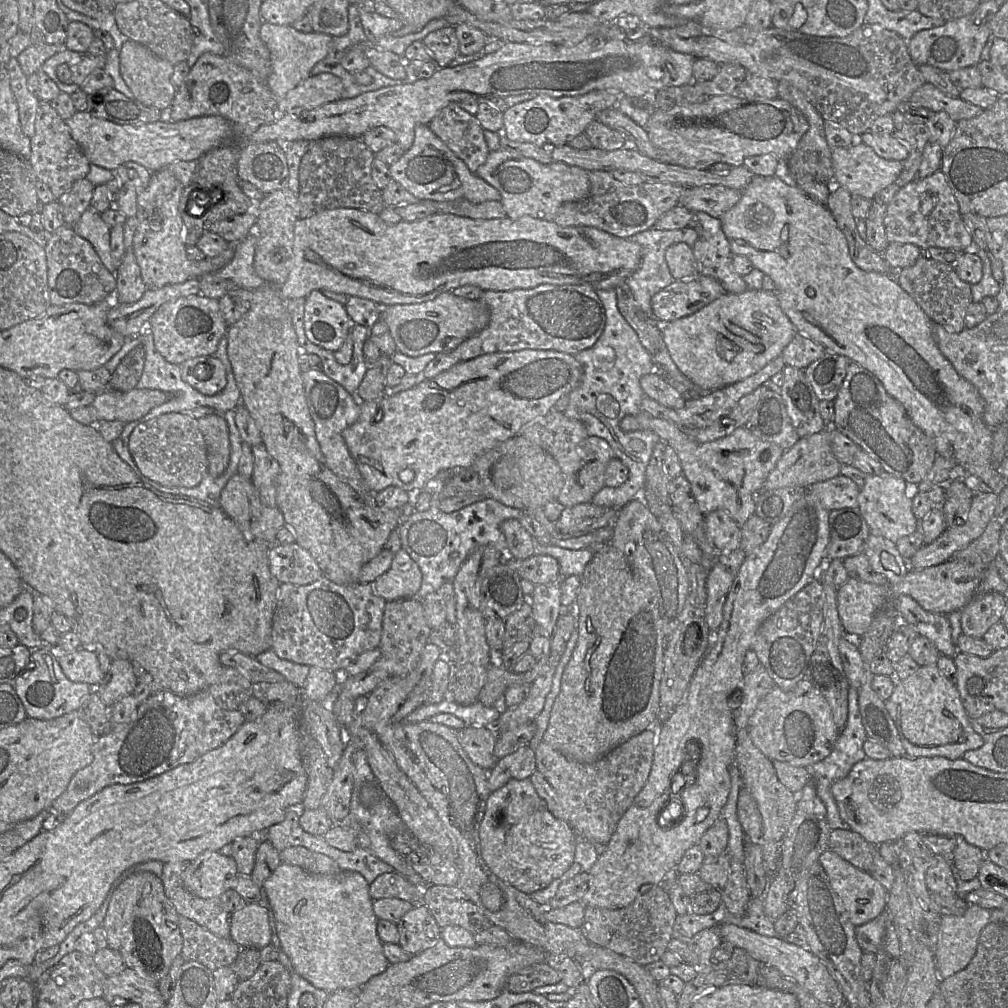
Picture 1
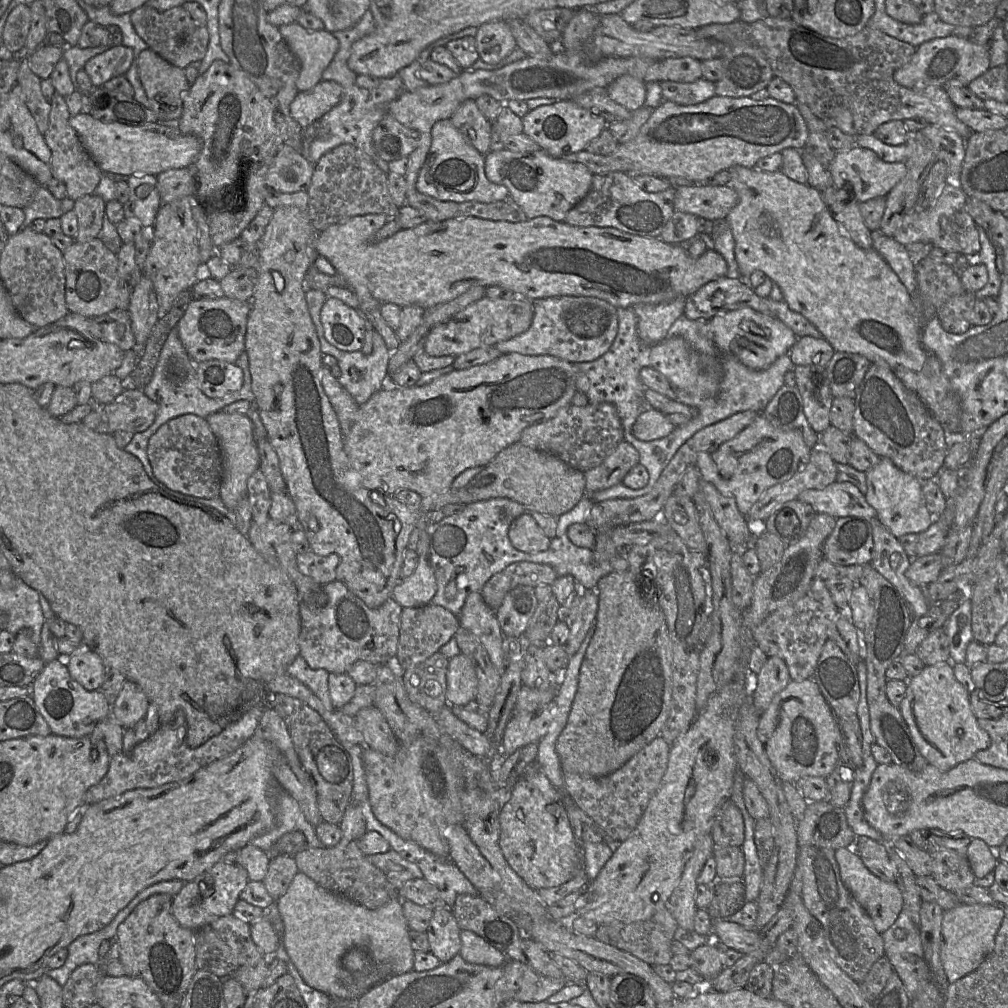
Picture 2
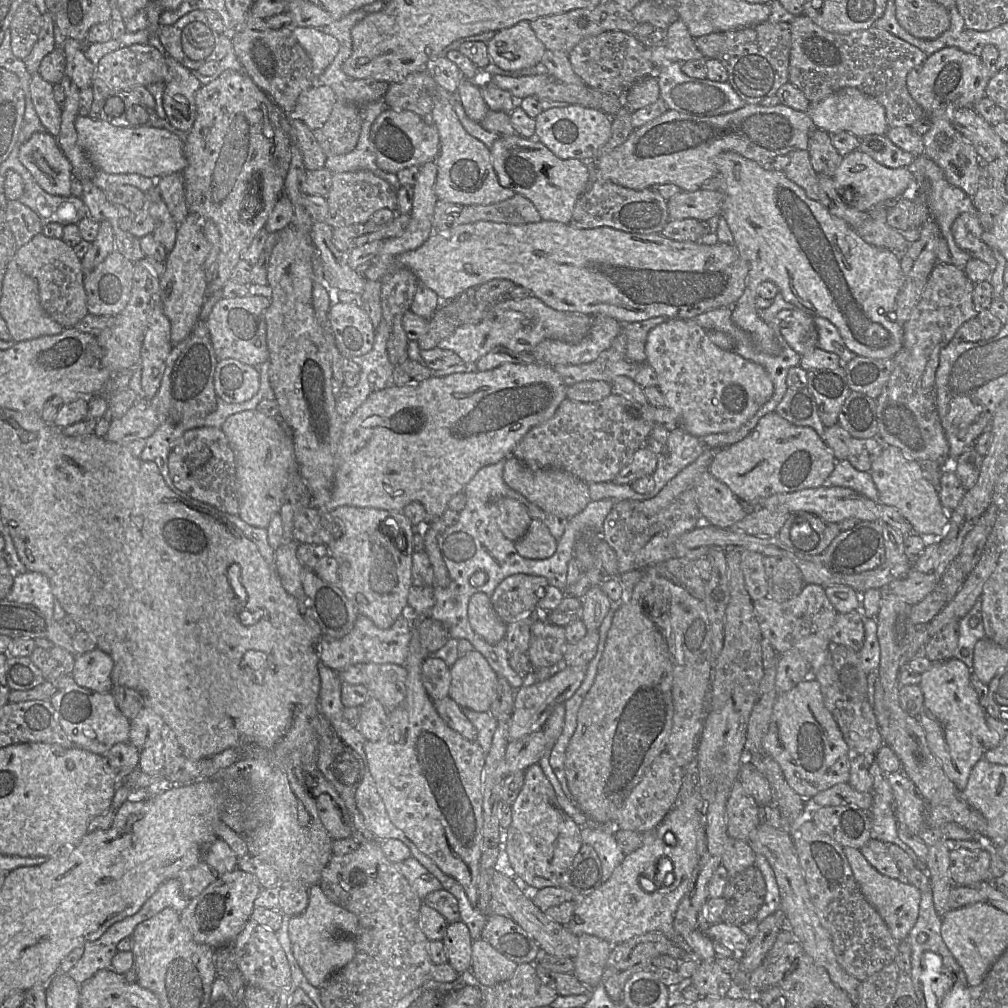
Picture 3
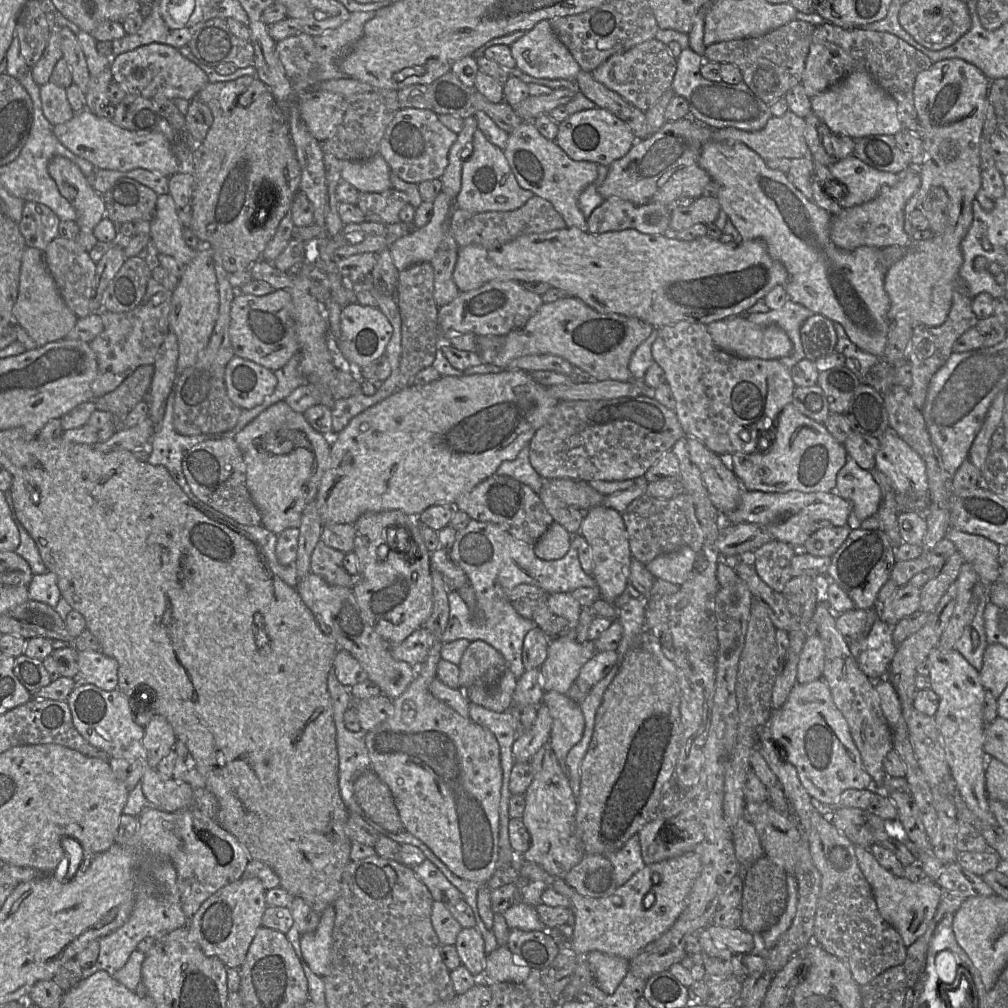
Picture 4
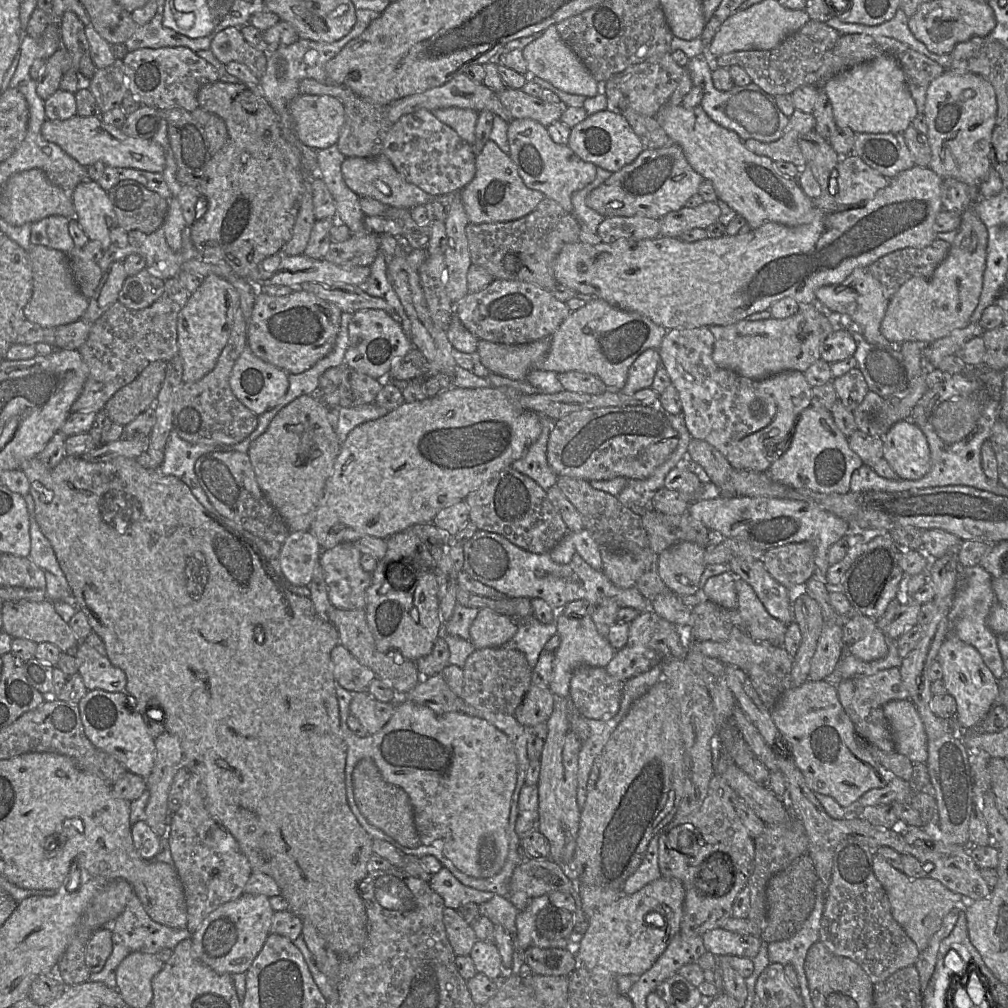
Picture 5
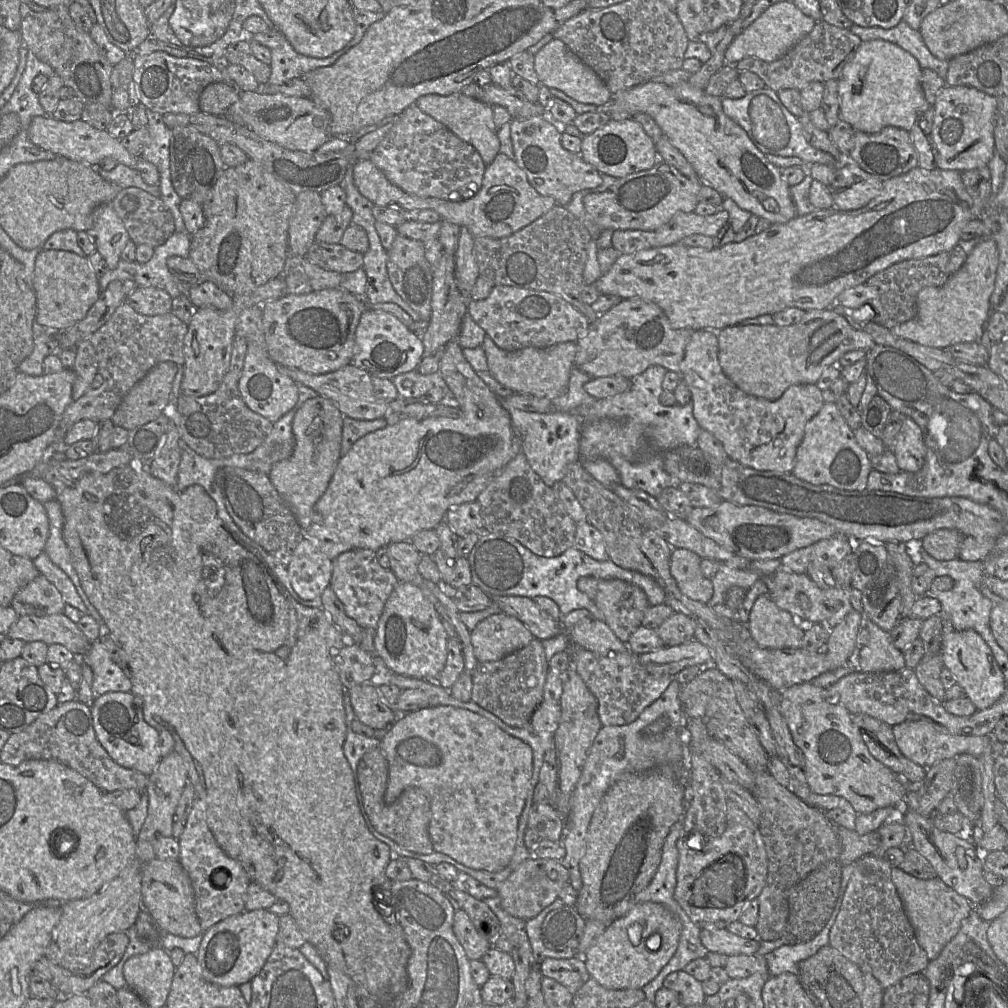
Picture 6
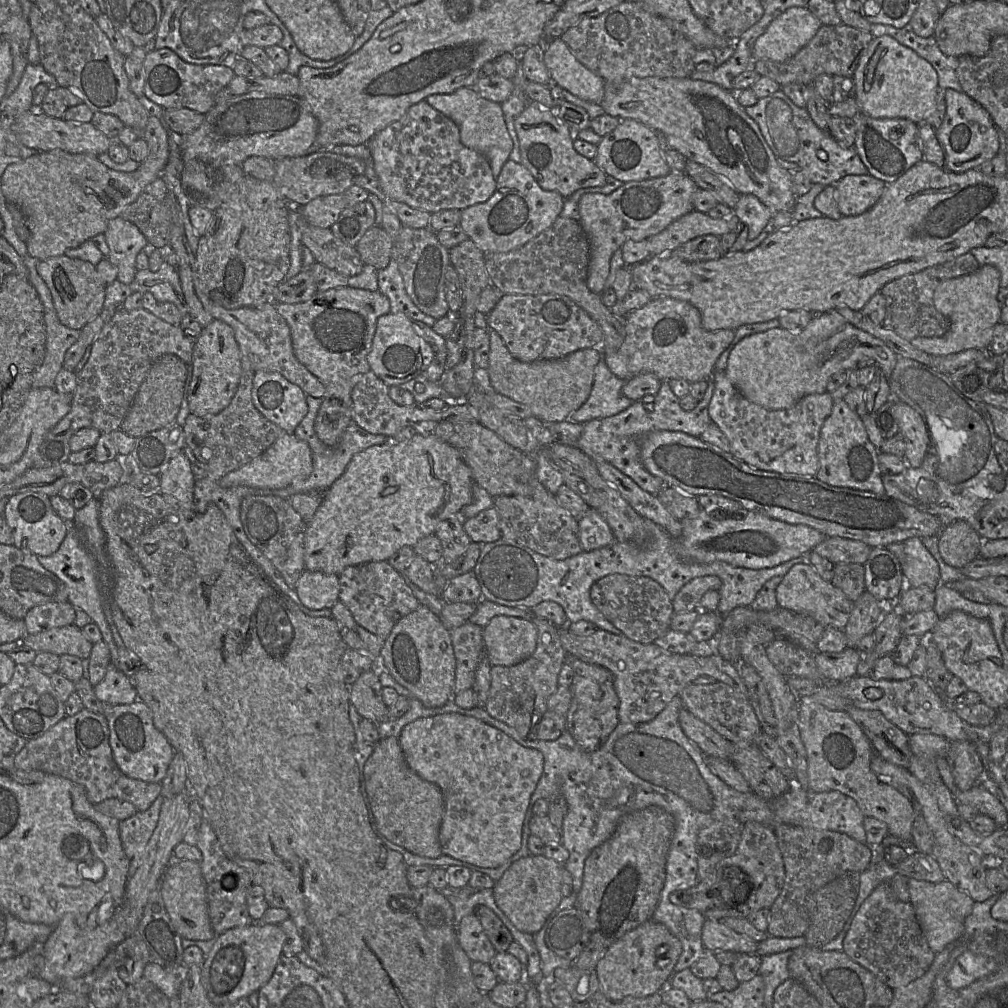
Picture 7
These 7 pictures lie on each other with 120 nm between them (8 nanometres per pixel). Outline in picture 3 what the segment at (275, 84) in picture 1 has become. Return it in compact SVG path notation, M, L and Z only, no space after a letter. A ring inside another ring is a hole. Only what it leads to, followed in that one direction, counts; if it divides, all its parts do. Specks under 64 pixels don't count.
M296 26L292 33L312 61L312 72L316 84L316 79L332 64L338 54L340 43L320 28Z

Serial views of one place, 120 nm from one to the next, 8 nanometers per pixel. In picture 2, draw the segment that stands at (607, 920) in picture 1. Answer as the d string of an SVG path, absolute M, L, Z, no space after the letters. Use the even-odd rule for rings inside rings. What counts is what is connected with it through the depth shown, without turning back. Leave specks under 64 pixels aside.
M665 906L659 909L649 920L598 925L595 938L605 944L629 952L651 966L669 965L674 955L671 951L671 942L674 940L674 933L678 927L675 918Z

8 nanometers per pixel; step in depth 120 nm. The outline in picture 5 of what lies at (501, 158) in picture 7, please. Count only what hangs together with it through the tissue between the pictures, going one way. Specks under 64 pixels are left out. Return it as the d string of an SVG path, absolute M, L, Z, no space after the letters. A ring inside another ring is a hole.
M449 107L432 111L442 123L453 129L470 146L475 143L475 127L479 113L471 109Z

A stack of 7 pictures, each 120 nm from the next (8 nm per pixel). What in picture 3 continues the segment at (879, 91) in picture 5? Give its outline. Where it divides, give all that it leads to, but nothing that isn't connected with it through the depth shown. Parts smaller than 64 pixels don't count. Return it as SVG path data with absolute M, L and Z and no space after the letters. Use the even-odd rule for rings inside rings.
M846 87L827 96L816 103L810 103L808 115L813 121L814 128L822 129L829 134L849 132L857 138L866 135L886 135L890 129L886 111L875 98L852 87Z

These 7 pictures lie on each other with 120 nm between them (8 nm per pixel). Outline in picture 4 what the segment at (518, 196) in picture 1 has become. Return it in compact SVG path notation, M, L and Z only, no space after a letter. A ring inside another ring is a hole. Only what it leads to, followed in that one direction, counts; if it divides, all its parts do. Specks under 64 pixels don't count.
M524 121L509 133L503 153L521 188L549 201L568 227L588 232L586 218L578 206L578 197L597 178L598 164L572 160L555 141L544 138L532 122Z

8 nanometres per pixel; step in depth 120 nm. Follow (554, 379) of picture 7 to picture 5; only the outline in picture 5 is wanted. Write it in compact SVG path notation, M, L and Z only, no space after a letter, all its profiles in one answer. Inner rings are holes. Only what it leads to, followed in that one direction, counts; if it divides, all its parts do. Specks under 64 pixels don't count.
M550 338L528 344L503 344L479 340L477 353L481 363L491 372L511 380L526 380L534 363L550 348Z

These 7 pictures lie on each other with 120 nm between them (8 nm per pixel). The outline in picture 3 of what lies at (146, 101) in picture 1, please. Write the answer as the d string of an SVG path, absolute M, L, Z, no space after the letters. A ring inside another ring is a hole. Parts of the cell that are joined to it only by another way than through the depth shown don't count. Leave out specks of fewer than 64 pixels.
M167 56L171 79L165 84L163 108L165 118L177 129L188 133L197 116L196 93L203 86L191 70Z

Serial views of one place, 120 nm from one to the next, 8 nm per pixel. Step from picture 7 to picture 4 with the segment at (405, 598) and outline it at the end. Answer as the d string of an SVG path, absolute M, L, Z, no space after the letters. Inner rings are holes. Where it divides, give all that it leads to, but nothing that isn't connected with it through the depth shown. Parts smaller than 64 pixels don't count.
M318 542L311 558L311 572L320 576L328 584L342 586L352 590L354 577L343 566L345 553Z

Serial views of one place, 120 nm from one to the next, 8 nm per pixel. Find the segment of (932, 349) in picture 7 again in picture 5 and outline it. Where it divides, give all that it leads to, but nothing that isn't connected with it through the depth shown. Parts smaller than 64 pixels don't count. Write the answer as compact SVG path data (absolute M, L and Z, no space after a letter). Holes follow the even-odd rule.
M969 208L961 215L961 224L955 232L947 257L939 264L932 276L915 276L907 280L888 300L887 309L880 325L882 339L892 344L915 341L927 345L949 335L953 330L966 327L979 303L983 287L983 275L986 268L989 233L980 221L974 208Z

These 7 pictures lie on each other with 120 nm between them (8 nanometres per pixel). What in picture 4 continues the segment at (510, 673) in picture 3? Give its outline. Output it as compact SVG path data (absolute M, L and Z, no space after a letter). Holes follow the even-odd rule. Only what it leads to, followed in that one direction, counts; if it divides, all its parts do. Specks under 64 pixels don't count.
M471 519L466 528L456 531L455 541L448 551L453 561L465 572L469 585L473 588L477 605L485 613L485 618L476 619L463 598L456 591L449 591L449 620L441 636L442 643L449 643L458 639L483 641L500 652L507 661L508 669L513 673L517 681L525 672L522 658L523 642L526 634L536 627L532 619L526 619L519 615L508 601L510 591L520 584L531 584L548 593L572 593L577 588L597 588L597 583L592 575L586 574L579 562L576 545L571 538L570 548L567 554L555 561L544 561L536 556L533 546L518 541L506 530L490 522L480 522Z

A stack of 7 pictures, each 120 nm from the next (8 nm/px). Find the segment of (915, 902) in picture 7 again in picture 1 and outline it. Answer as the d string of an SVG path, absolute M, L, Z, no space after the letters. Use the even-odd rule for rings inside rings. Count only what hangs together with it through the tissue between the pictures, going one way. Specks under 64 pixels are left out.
M830 850L822 853L818 862L825 870L832 888L841 898L849 919L855 926L868 923L886 911L888 891L869 872L860 870Z

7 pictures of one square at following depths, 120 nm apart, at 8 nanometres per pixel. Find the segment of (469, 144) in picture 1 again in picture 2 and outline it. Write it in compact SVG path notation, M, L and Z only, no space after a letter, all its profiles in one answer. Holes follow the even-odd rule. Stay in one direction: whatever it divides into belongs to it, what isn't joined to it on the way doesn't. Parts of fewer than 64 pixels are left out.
M475 100L462 102L450 120L479 153L486 156L491 151L493 124L481 113Z

